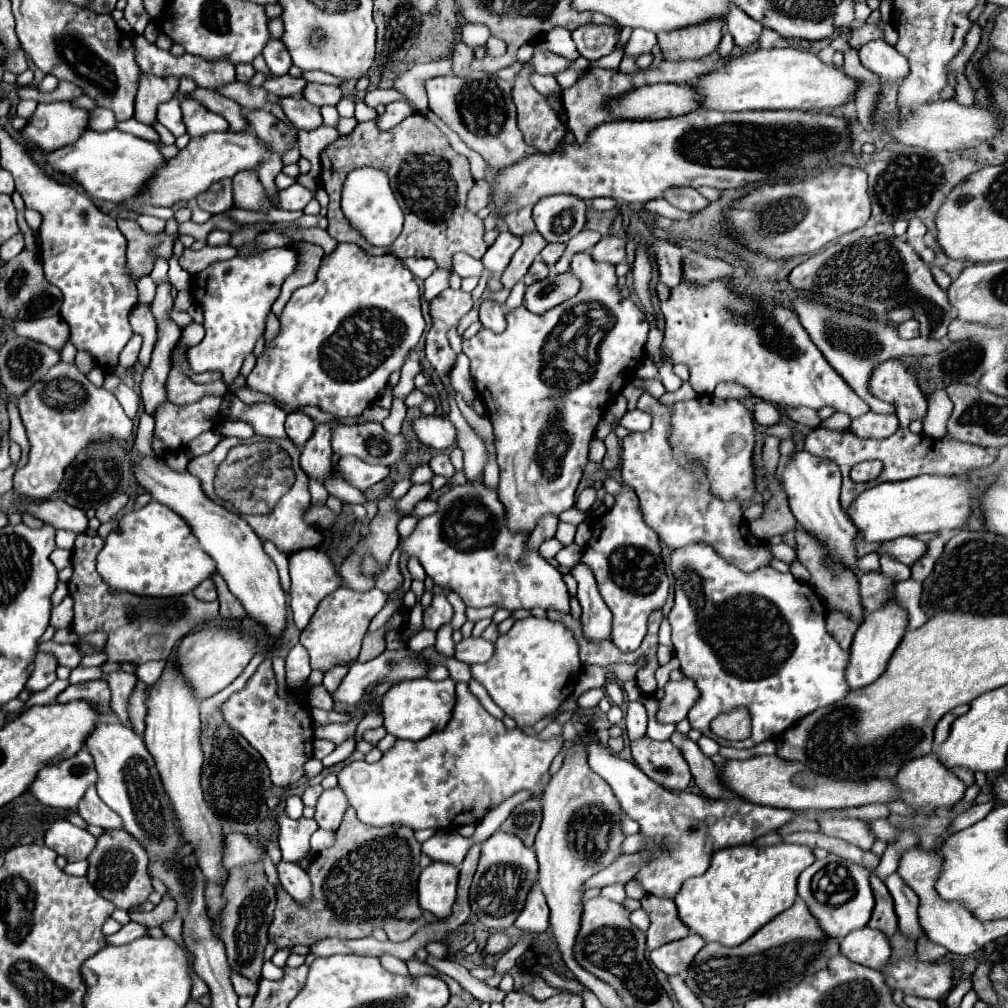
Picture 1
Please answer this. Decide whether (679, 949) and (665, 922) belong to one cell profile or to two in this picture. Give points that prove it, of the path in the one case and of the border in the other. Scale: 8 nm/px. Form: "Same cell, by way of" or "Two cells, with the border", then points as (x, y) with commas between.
Two cells, with the border (651, 951), (657, 950), (664, 944), (669, 944), (674, 940), (686, 938), (691, 933)

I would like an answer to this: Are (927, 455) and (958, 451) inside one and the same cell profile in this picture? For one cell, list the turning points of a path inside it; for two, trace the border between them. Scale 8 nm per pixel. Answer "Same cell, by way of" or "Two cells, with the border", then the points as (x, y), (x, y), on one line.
Same cell, by way of (943, 451)

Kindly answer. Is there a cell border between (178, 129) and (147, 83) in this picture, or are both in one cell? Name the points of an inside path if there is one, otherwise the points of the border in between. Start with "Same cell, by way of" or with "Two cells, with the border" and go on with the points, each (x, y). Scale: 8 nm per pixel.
Two cells, with the border (157, 120), (158, 106), (177, 96)

